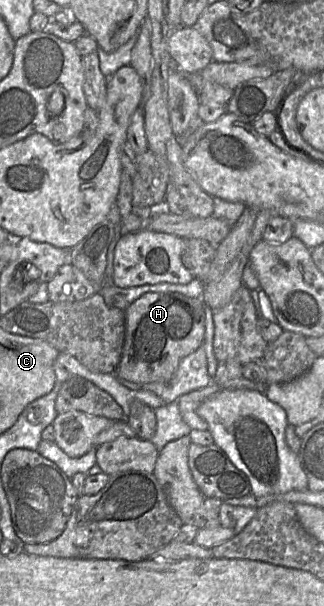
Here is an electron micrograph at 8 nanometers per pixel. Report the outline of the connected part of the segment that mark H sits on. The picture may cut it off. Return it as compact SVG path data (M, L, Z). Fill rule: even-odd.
M147 293L130 303L124 310L125 340L115 376L140 385L170 381L180 361L196 351L204 342L204 307L201 297L191 298L180 293Z

